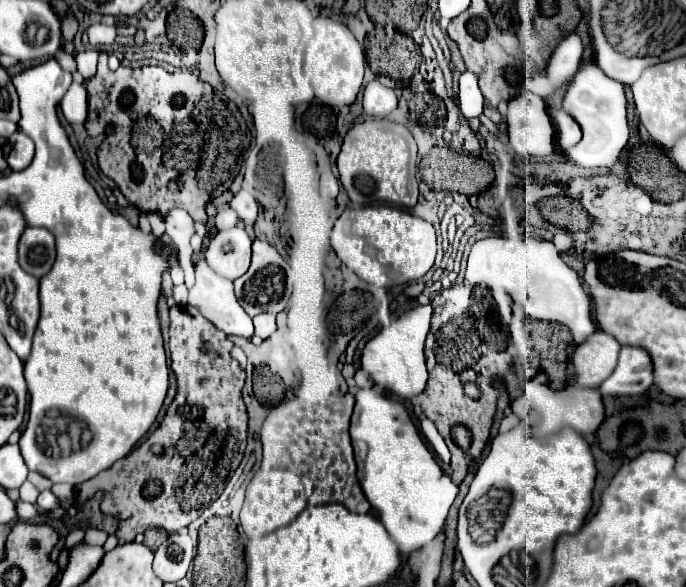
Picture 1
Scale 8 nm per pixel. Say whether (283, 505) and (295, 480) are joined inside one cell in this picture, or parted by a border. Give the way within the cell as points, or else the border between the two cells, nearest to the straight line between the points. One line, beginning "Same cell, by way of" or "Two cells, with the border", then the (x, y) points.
Same cell, by way of (279, 502), (283, 496)

